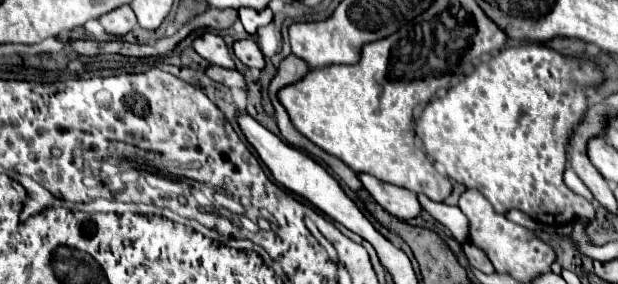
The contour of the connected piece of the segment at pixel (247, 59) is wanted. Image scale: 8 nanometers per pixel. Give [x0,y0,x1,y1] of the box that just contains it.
[234,38,266,70]

